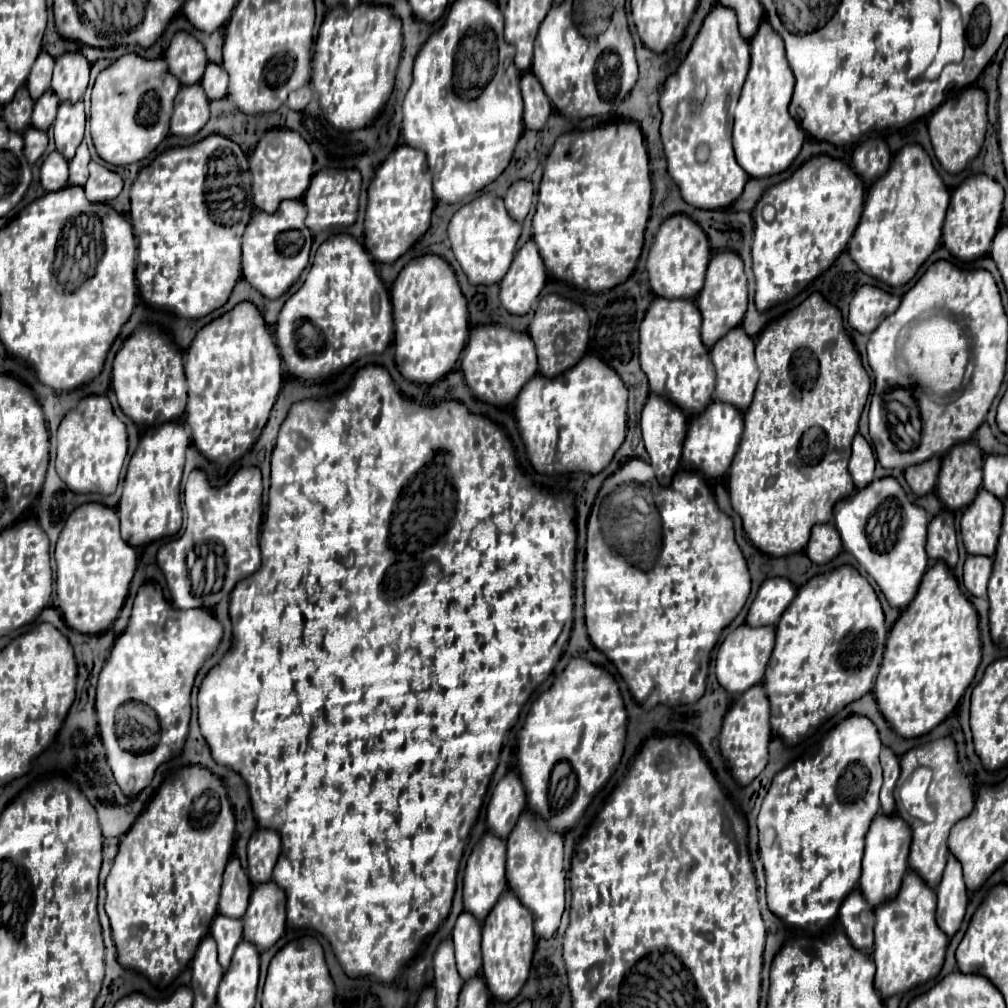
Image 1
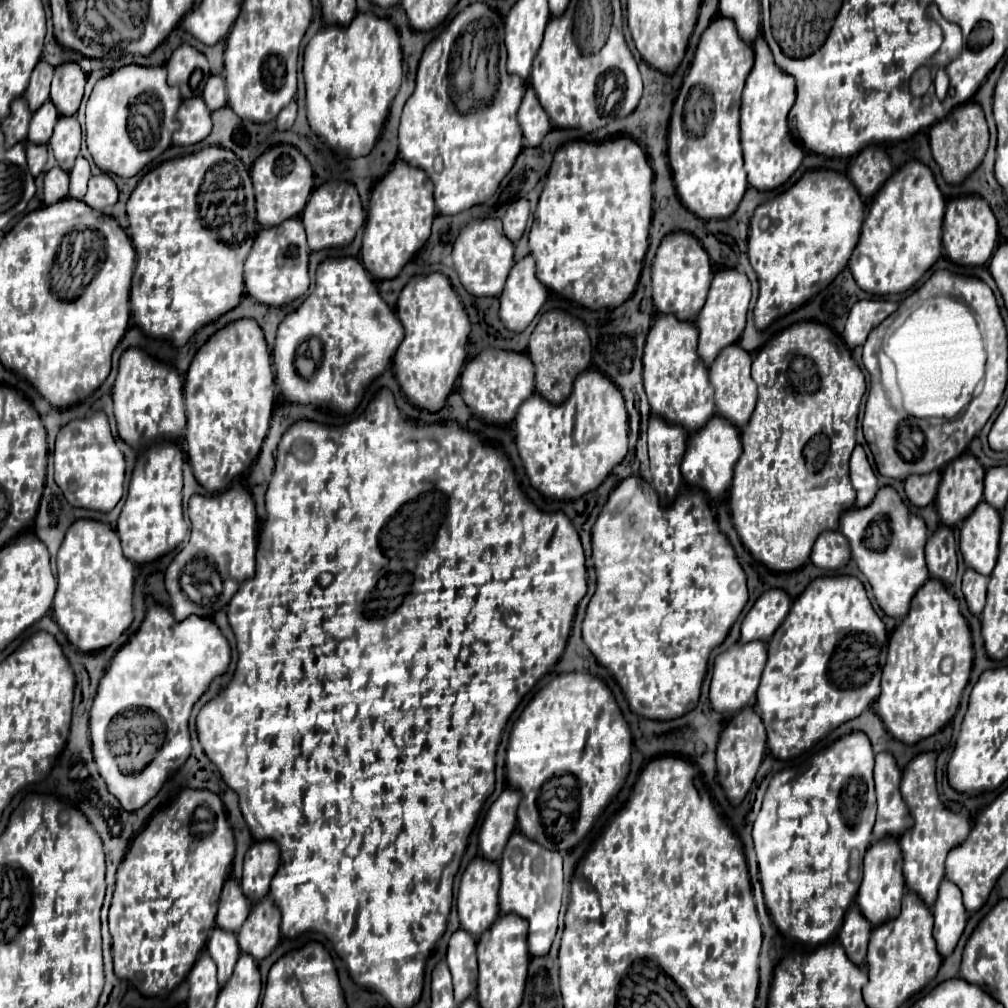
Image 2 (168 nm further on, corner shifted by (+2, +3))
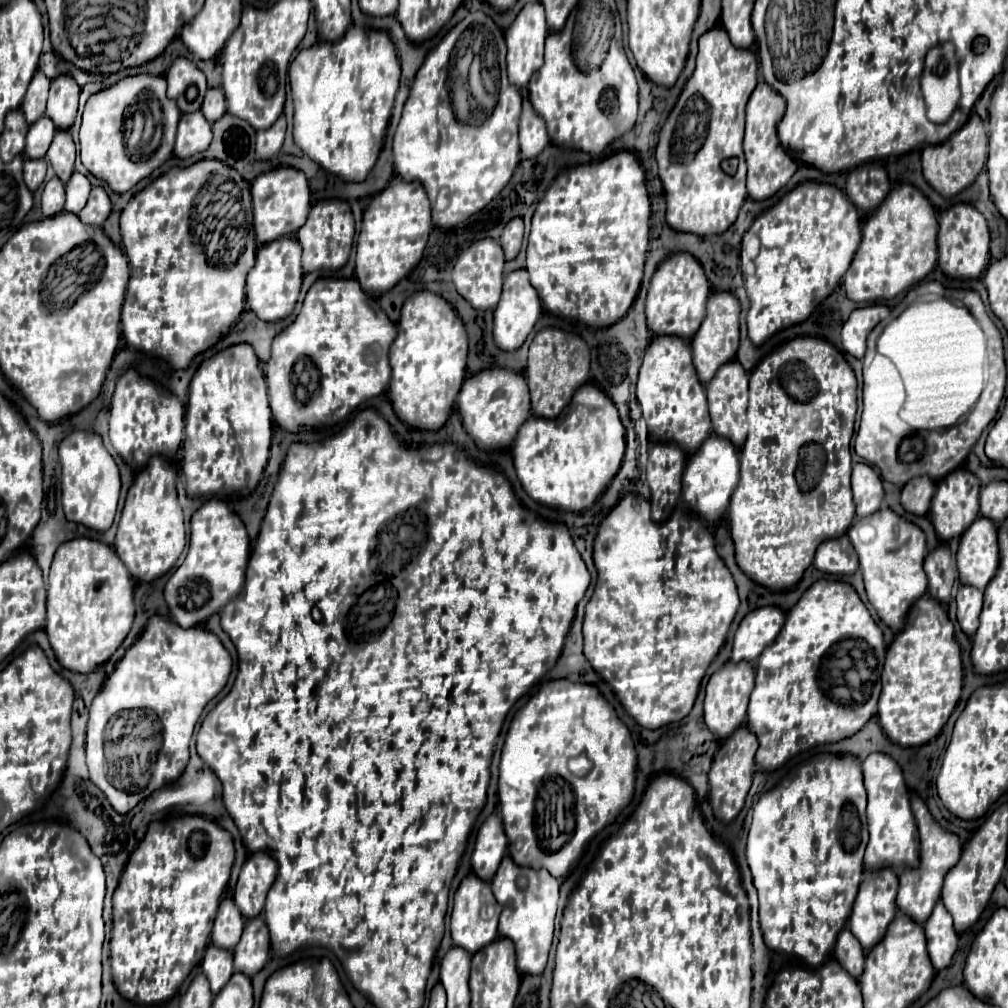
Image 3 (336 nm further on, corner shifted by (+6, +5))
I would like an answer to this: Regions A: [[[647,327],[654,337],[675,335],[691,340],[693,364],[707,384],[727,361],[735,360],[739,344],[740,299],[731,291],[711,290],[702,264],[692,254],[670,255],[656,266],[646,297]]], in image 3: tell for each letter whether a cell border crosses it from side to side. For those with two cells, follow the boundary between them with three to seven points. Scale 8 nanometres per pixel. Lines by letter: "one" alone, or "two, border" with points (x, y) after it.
A: two, border (711, 290), (705, 300), (703, 318), (691, 339)

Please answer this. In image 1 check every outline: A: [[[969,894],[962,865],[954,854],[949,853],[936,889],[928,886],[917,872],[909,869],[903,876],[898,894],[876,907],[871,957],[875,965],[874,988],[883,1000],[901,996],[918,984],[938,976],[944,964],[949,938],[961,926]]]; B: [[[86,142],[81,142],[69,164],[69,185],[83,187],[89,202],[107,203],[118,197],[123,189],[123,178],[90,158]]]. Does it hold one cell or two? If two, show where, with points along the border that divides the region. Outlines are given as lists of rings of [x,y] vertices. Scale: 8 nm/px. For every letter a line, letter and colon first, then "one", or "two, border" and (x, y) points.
A: two, border (935, 889), (937, 925), (949, 937)
B: two, border (91, 160), (88, 163), (88, 175), (83, 183), (83, 187)

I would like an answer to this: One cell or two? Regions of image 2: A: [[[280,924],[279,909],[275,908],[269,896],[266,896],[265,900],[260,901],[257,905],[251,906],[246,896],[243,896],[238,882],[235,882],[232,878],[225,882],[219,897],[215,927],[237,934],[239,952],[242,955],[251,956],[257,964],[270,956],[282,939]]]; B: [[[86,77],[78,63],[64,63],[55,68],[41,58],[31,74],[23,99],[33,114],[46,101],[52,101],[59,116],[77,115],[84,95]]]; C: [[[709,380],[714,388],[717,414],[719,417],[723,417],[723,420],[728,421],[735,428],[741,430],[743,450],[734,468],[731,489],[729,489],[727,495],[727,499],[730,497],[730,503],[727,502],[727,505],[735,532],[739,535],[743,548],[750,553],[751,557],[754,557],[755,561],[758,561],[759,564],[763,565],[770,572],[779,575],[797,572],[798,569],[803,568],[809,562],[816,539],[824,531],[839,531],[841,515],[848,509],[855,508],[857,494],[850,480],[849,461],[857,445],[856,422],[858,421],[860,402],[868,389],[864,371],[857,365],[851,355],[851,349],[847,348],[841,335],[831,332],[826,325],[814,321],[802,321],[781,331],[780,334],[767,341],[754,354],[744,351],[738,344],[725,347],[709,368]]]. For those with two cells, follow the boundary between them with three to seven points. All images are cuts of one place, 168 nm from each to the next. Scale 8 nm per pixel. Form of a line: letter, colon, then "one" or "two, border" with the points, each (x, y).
A: two, border (251, 906), (245, 920), (237, 934)
B: two, border (55, 68), (50, 81), (49, 100)
C: two, border (753, 354), (750, 376), (756, 385), (756, 401), (749, 420), (740, 429)

